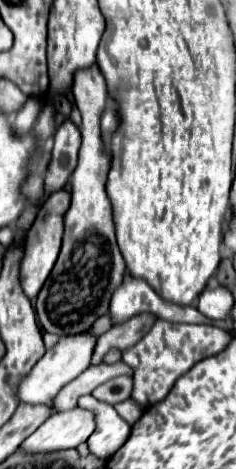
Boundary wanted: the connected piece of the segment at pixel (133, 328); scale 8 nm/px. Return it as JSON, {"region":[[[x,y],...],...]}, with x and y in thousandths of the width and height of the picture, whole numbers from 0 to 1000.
{"region":[[[602,665],[602,670],[559,674],[542,687],[475,695],[449,712],[432,712],[415,721],[415,733],[407,733],[407,746],[390,759],[390,776],[424,776],[432,759],[466,746],[466,738],[500,742],[500,746],[559,742],[559,733],[576,733],[610,712],[627,712],[627,704],[644,699],[644,691],[661,682],[669,682],[661,670]]]}

